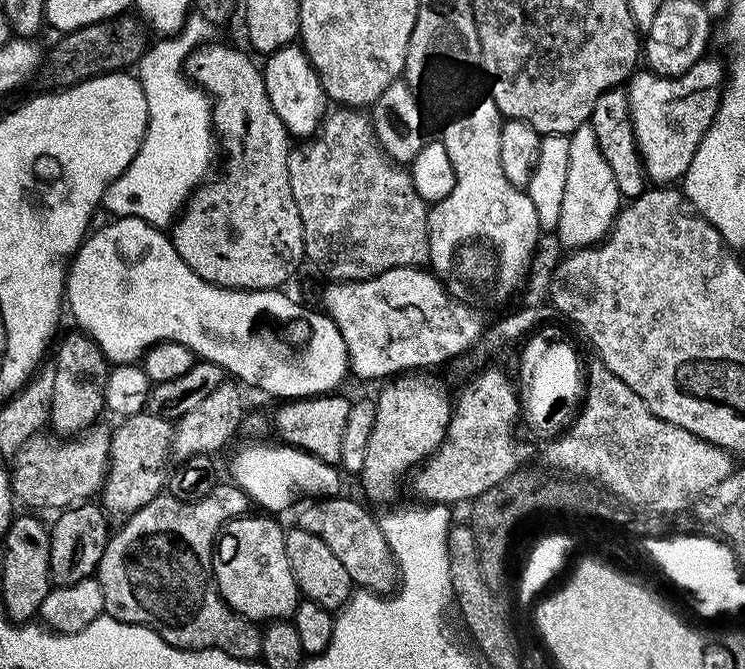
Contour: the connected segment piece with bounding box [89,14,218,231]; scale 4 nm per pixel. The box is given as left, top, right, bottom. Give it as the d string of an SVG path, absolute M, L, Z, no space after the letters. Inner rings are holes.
M189 15L188 21L179 32L157 39L160 41L157 44L155 41L145 52L140 63L135 65L134 72L146 94L146 106L148 107L148 125L144 131L144 141L140 144L138 154L134 154L130 166L126 166L123 174L104 191L103 207L96 208L94 214L91 215L89 227L93 231L108 224L110 214L105 211L107 207L112 211L113 217L133 216L157 226L171 225L187 204L188 197L205 183L209 175L207 174L208 167L211 166L212 159L215 156L217 159L218 156L218 141L212 127L212 101L201 88L196 87L188 79L184 70L184 62L195 48L213 39L212 32L214 32L213 25L209 24L203 16Z

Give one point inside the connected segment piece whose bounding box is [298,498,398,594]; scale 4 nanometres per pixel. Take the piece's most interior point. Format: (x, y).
(357, 539)

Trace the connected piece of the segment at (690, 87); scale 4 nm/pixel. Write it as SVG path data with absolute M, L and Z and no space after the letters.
M711 58L699 60L681 76L657 76L651 70L640 70L627 81L634 138L653 185L672 186L683 181L698 142L714 122L725 83L725 65Z

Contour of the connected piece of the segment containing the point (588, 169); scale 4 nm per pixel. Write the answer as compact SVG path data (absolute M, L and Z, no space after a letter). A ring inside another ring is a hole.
M586 123L578 130L574 130L571 136L568 137L570 142L570 166L566 169L566 191L562 193L562 206L560 207L560 221L556 223L555 235L560 236L560 240L565 244L565 249L575 250L577 248L590 248L600 243L601 240L607 237L612 230L612 225L615 224L617 216L620 214L622 207L622 197L618 190L618 182L614 182L614 173L610 170L610 165L606 163L606 158L602 156L602 150L598 148L598 138L594 138L594 130L591 123Z

